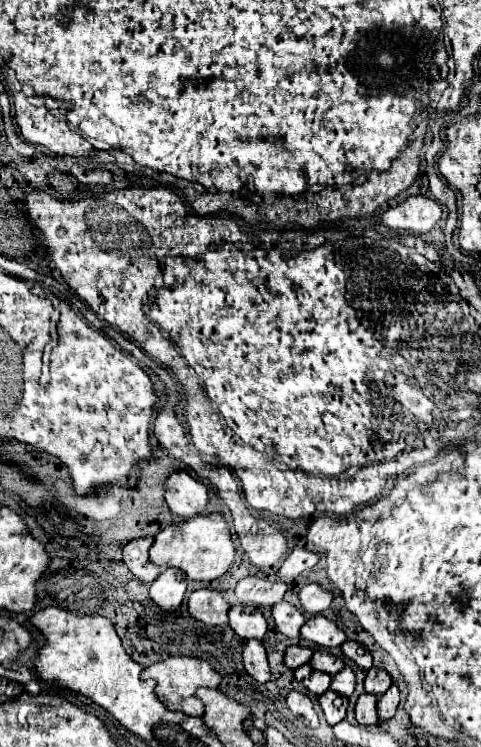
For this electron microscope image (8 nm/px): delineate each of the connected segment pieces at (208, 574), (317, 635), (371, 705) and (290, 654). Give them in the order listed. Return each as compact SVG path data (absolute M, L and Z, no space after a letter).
M210 513L210 515L196 515L188 521L182 521L178 525L168 525L166 529L162 529L156 537L154 537L154 545L150 547L150 561L158 567L178 567L186 573L188 579L192 581L214 581L218 577L222 577L228 567L232 565L234 559L234 545L232 545L232 537L228 531L228 525L224 521L224 517L220 513Z
M318 615L308 619L302 625L302 637L316 643L320 649L332 649L332 647L340 647L346 641L344 631L330 619Z
M362 693L358 697L358 703L356 703L356 721L360 725L370 727L370 725L376 725L378 723L376 703L378 703L378 697L376 695L370 695L370 693Z
M292 645L292 647L288 647L288 649L286 649L284 663L286 663L286 667L290 667L290 669L298 669L298 667L302 667L302 665L310 663L312 653L314 653L314 651L312 651L312 649L308 649L308 647Z

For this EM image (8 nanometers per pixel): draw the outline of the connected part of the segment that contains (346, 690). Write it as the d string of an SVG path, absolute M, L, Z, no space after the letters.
M342 669L338 675L332 675L332 683L330 689L342 697L350 697L354 693L354 673L352 669Z

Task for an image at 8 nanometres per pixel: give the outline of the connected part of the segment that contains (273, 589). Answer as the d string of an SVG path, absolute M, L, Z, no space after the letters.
M246 577L236 585L236 599L246 605L256 607L272 607L284 599L286 583L284 581L268 581L262 577Z

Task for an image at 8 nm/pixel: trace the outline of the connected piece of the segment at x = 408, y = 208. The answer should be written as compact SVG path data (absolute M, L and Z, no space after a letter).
M418 195L418 197L408 197L398 207L388 209L382 215L382 223L400 233L422 235L430 231L440 217L442 217L440 205L428 197Z

